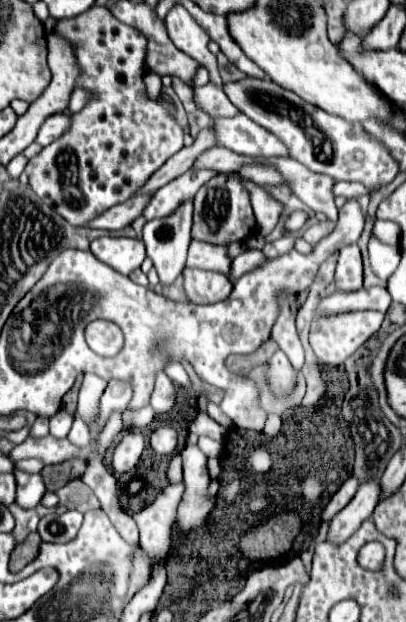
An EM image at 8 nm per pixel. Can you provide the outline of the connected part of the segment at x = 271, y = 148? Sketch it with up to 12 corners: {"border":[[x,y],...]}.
{"border":[[244,113],[214,121],[220,145],[250,157],[290,157]]}

